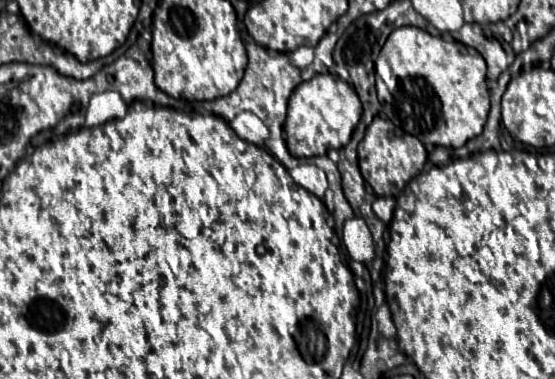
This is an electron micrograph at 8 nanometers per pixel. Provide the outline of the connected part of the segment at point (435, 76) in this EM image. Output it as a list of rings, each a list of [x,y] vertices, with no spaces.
[[[399,27],[383,45],[375,61],[375,71],[393,94],[393,101],[383,103],[383,113],[421,143],[457,149],[483,131],[489,113],[489,89],[485,83],[487,65],[473,47],[465,47],[459,41],[445,41],[441,36],[433,36],[417,27]]]

